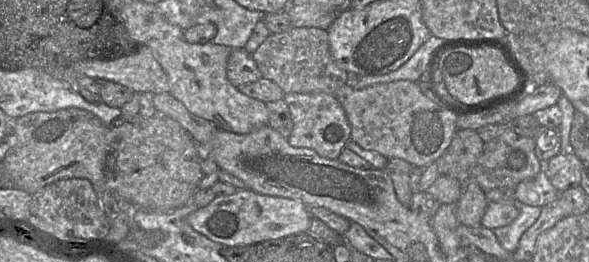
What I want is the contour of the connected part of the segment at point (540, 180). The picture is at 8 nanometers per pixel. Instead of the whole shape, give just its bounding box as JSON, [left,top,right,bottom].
[515,170,559,207]

